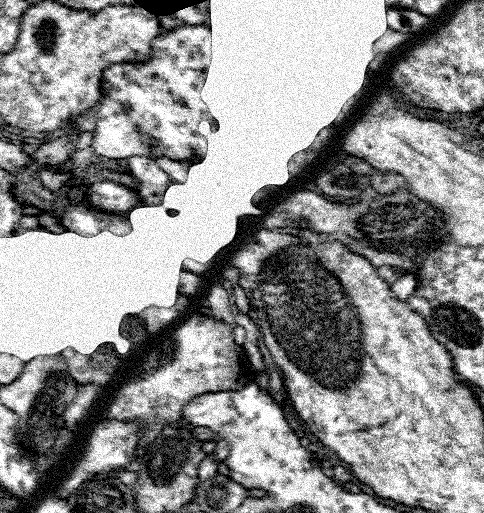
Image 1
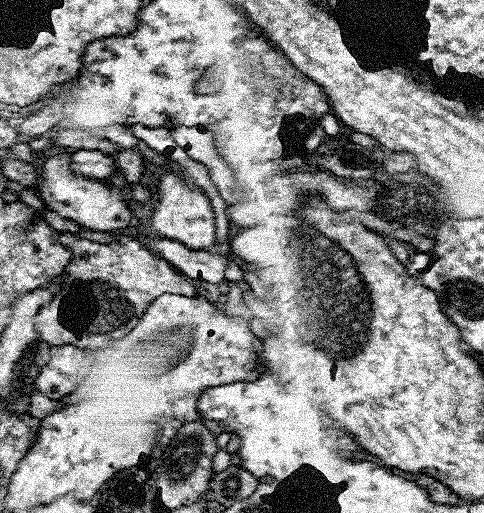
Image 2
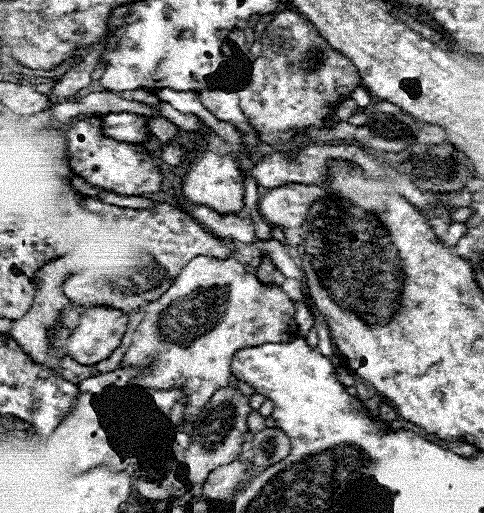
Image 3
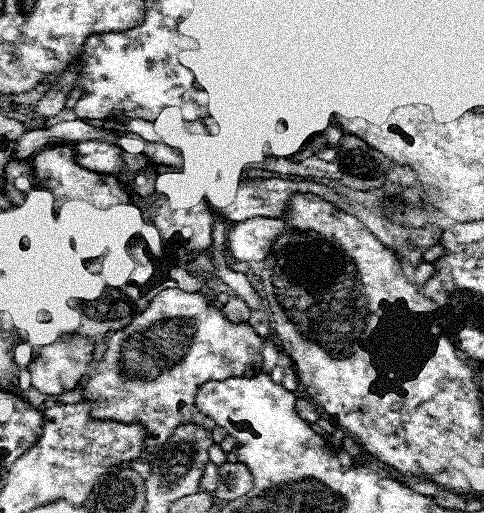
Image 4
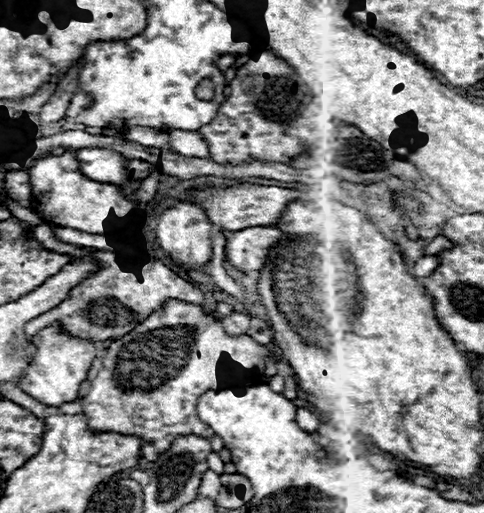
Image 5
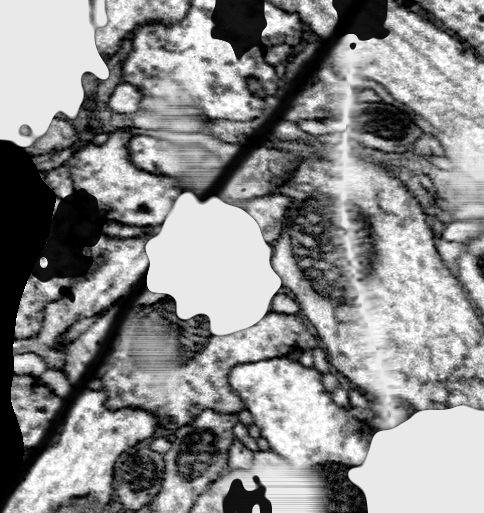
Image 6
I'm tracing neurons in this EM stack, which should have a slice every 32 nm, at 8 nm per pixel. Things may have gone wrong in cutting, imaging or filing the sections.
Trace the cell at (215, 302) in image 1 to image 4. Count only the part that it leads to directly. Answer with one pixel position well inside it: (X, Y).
(237, 312)

